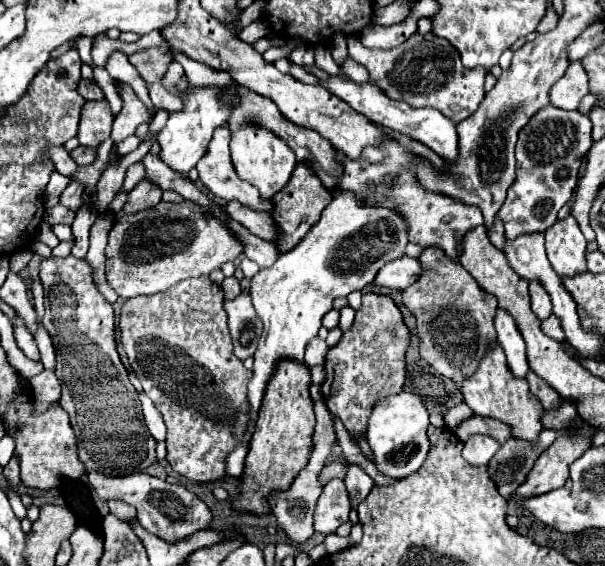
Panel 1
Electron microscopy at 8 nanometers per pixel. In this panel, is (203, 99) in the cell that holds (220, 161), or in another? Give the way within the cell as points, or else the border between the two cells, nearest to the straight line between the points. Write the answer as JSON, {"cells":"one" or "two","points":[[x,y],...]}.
{"cells":"two","points":[[195,168],[202,155],[206,153],[207,146],[215,130],[219,126],[226,125]]}

